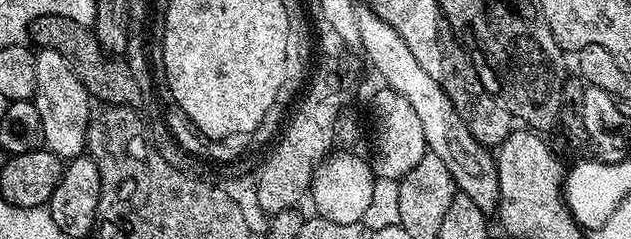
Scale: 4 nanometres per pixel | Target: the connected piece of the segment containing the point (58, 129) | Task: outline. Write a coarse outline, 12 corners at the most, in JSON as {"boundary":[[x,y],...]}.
{"boundary":[[53,49],[35,56],[45,147],[87,151],[93,96]]}

